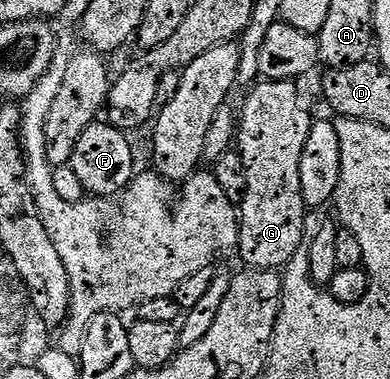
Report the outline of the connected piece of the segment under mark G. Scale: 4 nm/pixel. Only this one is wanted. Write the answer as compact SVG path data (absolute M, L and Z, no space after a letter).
M259 81L247 96L242 114L240 110L236 142L246 162L247 192L240 201L236 243L245 265L255 270L281 271L292 256L300 253L308 238L308 207L300 192L300 158L312 116L306 111L296 87L294 82Z

